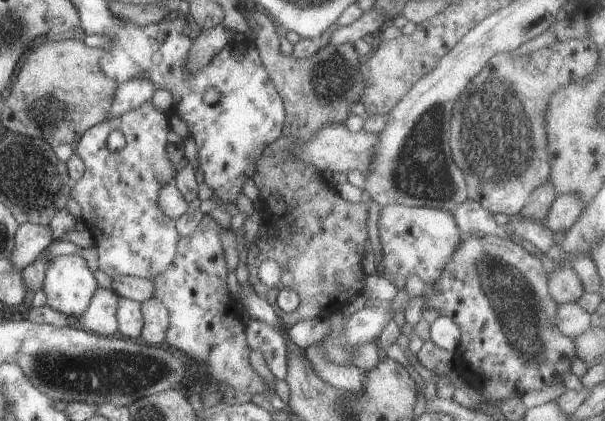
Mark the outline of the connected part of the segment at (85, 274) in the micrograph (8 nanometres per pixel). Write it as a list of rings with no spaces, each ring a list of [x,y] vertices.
[[[78,253],[55,255],[45,269],[43,285],[46,304],[65,317],[79,317],[97,289],[93,273]]]

